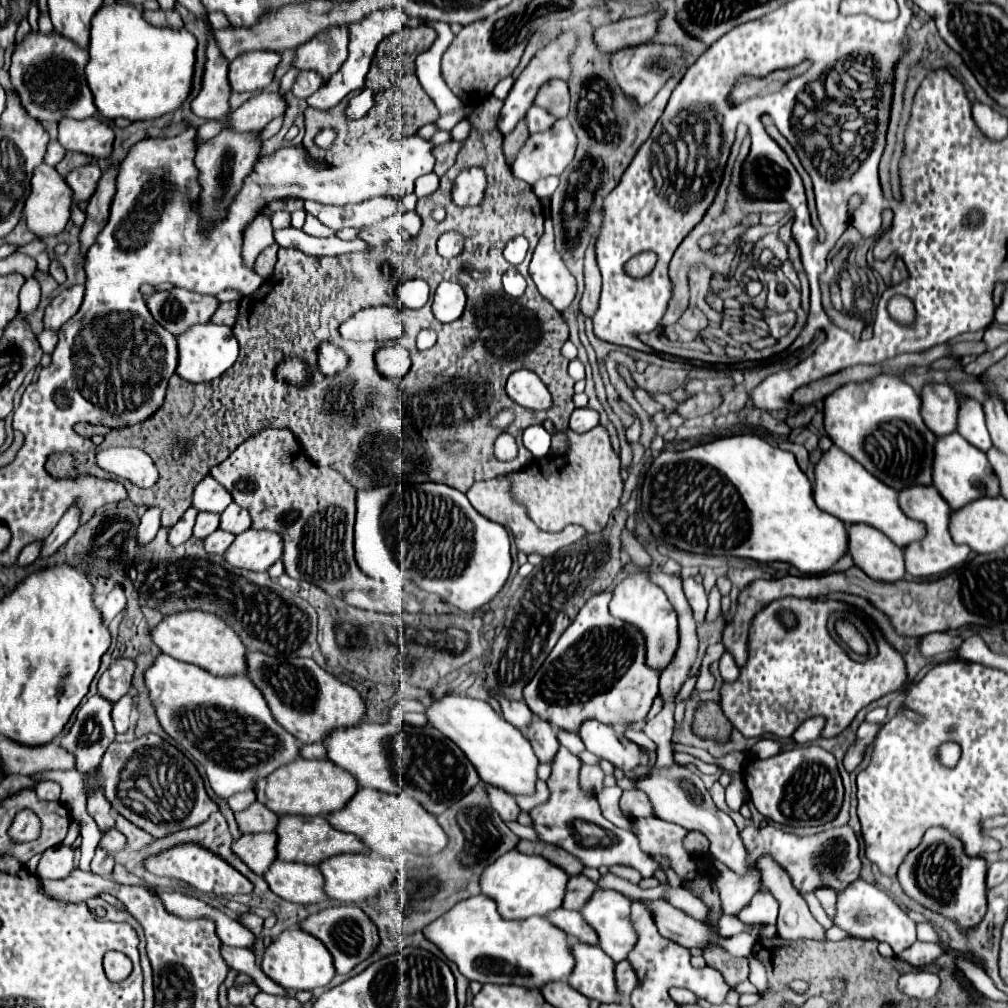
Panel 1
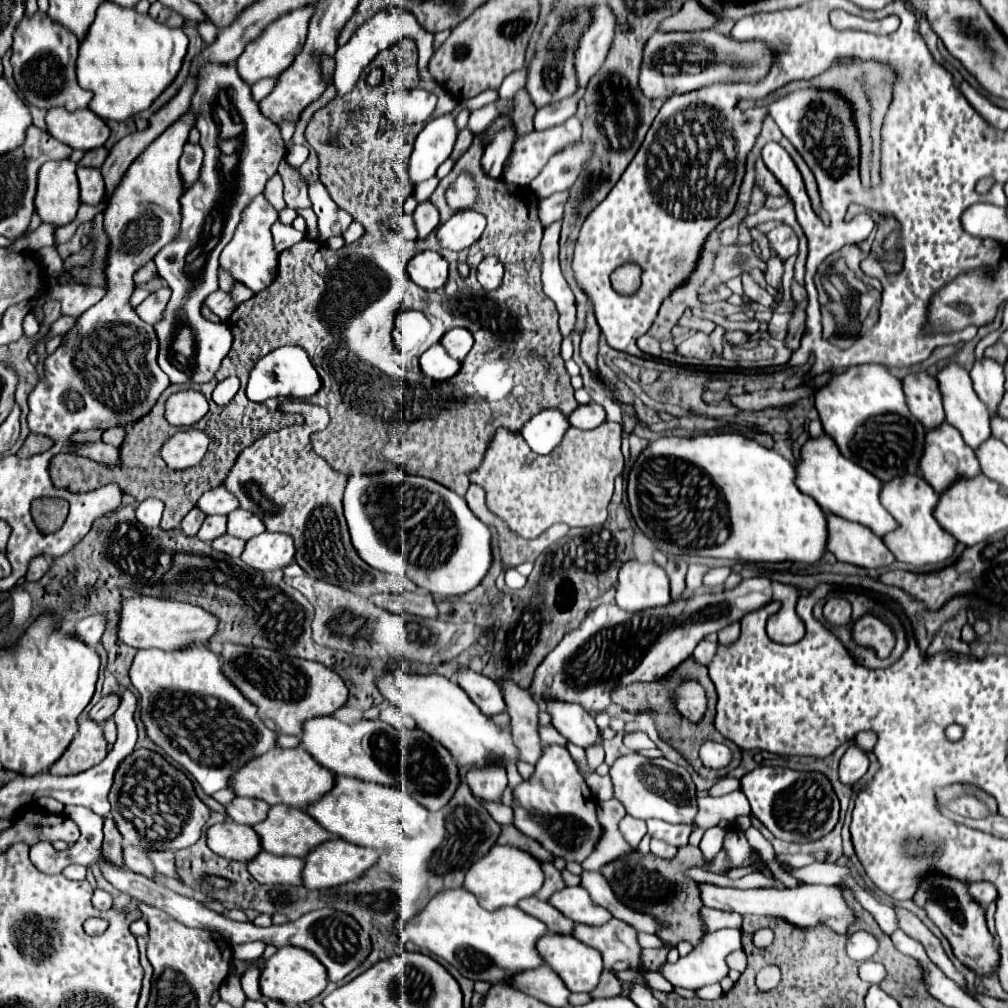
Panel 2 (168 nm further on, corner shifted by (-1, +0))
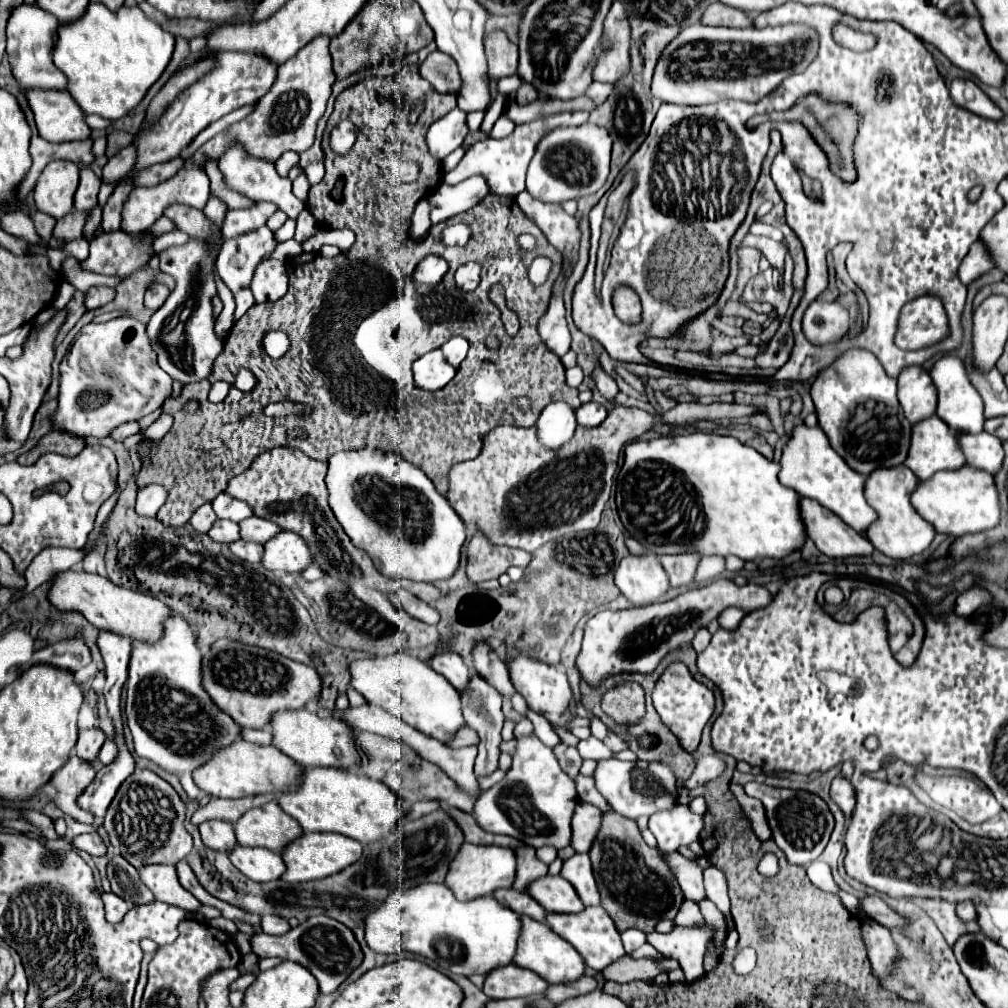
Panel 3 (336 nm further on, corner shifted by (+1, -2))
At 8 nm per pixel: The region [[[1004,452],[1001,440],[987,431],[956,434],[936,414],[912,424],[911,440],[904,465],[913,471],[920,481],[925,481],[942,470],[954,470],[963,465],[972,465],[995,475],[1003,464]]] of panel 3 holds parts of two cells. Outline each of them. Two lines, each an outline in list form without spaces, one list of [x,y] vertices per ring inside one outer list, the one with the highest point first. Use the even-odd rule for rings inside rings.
[[[934,414],[923,421],[912,424],[910,446],[904,465],[913,471],[917,479],[925,481],[942,470],[959,469],[966,465],[966,461],[957,444],[956,433]]]
[[[987,431],[956,434],[957,444],[963,452],[966,464],[995,475],[1003,464],[1004,452],[1001,440]]]

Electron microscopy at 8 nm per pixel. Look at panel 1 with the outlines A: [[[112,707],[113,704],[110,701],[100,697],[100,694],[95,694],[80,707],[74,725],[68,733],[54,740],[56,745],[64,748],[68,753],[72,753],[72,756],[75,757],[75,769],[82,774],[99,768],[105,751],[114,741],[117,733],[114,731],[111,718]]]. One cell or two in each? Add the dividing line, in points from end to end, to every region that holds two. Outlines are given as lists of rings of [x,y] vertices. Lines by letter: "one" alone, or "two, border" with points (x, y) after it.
A: one

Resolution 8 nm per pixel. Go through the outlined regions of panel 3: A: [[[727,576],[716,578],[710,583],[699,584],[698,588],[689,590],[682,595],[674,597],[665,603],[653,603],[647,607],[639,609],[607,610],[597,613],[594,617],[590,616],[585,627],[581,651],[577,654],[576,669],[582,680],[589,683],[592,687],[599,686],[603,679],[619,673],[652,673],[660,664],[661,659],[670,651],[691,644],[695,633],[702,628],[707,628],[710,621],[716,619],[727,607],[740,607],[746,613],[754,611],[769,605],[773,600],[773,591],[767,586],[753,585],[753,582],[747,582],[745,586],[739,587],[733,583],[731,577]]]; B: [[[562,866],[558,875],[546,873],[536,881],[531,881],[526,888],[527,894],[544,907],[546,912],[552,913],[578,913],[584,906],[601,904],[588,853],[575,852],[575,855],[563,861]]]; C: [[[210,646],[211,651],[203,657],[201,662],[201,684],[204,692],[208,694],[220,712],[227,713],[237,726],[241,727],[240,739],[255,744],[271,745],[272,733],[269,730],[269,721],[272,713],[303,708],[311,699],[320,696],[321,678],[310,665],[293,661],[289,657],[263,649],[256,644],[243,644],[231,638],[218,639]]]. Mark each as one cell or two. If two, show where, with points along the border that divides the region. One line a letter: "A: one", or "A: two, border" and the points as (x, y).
A: one
B: two, border (560, 873), (572, 886), (584, 905)
C: two, border (241, 727), (255, 728), (268, 729)

